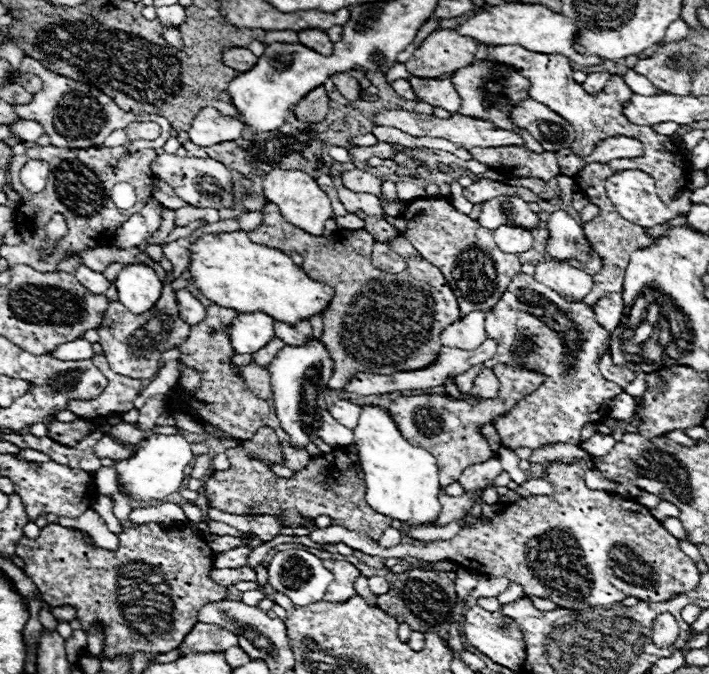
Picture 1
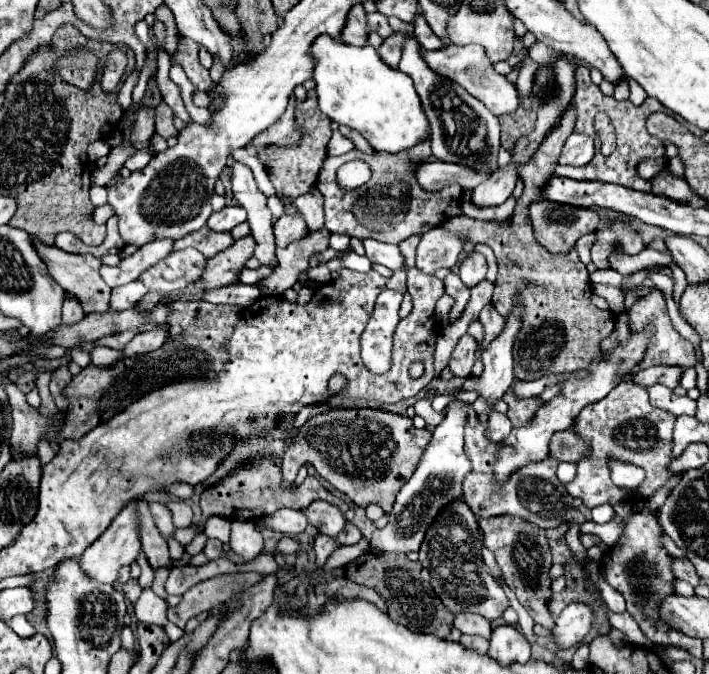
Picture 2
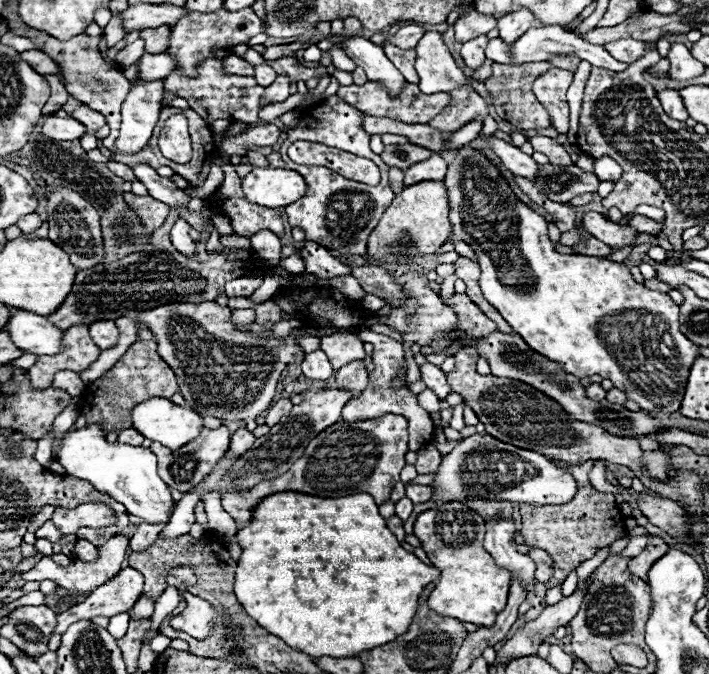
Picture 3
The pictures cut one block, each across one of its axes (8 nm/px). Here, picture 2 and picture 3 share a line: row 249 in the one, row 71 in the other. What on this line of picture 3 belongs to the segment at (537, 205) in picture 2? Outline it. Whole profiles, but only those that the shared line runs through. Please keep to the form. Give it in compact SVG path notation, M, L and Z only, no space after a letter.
M550 68L546 74L538 76L534 82L536 98L546 106L552 118L552 126L560 132L568 132L568 104L566 104L566 90L572 82L572 72L562 68Z

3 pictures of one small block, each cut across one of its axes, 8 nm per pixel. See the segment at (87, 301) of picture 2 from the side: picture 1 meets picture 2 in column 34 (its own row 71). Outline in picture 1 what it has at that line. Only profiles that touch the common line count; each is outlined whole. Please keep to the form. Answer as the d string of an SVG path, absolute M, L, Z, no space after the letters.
M232 48L232 50L224 52L224 64L238 72L252 70L256 62L258 62L258 58L248 48Z

